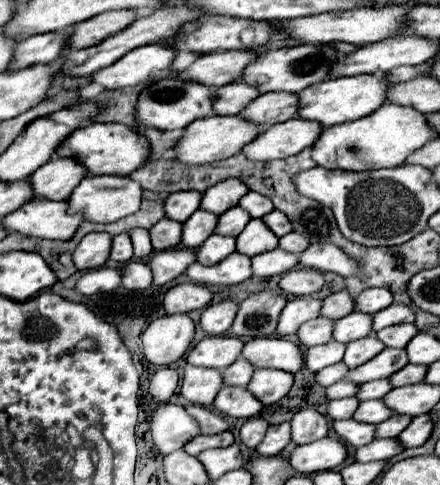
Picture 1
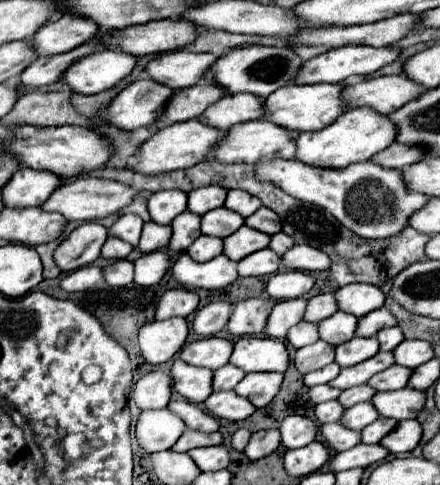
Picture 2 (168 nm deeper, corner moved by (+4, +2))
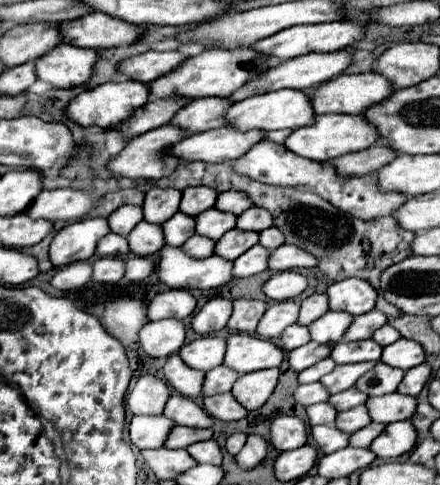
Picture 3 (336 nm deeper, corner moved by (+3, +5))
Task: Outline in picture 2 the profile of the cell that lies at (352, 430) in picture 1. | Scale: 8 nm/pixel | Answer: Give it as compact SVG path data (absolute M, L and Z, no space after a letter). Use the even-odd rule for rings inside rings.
M339 422L323 424L323 426L321 426L321 434L325 436L327 444L329 444L335 452L343 452L343 450L347 450L349 446L355 446L355 444L361 442L361 432L359 432L359 430L345 428L345 426L339 424Z

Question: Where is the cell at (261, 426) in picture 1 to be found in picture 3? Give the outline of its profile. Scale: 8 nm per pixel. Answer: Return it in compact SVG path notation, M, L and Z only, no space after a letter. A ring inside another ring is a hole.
M234 433L226 441L226 449L228 449L230 455L236 455L244 447L244 443L246 443L246 435L244 433Z

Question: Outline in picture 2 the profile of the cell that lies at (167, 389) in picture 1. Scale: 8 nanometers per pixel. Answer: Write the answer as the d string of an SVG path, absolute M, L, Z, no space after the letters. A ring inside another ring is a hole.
M159 370L145 374L135 384L133 398L141 410L165 408L171 398L171 376L165 372L159 372Z

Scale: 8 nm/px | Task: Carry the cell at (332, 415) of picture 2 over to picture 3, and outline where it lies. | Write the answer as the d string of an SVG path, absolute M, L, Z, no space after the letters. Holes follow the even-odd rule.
M316 403L306 409L310 425L334 425L336 409L330 403Z

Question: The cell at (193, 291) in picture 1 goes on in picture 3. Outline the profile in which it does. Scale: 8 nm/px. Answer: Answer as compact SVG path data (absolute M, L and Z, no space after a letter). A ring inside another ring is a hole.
M170 289L166 293L158 293L148 305L148 319L160 321L168 317L186 319L192 315L196 307L196 299L186 289Z

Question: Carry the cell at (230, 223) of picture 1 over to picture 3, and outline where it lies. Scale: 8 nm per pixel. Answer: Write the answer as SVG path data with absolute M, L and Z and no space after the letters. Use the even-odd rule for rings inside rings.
M208 209L204 211L204 215L196 217L196 233L212 241L218 241L232 227L236 227L236 217L218 209Z

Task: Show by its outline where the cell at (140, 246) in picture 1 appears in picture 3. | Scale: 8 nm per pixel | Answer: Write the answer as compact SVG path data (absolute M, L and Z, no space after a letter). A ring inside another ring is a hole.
M122 205L120 209L116 209L110 217L108 217L108 225L112 233L118 235L128 235L136 223L142 221L142 207L134 207L134 205Z

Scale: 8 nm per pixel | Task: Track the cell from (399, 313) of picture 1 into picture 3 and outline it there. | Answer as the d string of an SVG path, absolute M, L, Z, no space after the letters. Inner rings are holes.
M368 311L360 317L354 317L354 321L350 323L348 331L344 333L344 337L340 341L362 341L362 339L370 339L372 333L380 327L386 325L386 315L380 311Z

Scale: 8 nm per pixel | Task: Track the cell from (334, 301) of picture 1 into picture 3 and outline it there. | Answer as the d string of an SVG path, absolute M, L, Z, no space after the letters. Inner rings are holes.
M314 293L302 301L298 323L300 325L310 325L318 317L322 317L328 311L328 297L324 293Z

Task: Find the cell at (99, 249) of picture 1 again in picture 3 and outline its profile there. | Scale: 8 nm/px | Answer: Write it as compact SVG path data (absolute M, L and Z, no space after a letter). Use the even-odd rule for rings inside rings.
M82 219L66 225L56 233L50 243L50 261L54 267L64 267L66 263L86 261L94 255L96 243L110 233L106 219Z

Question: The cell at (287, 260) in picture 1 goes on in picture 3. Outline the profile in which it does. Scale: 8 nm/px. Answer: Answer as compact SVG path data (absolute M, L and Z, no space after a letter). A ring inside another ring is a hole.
M254 245L250 247L246 253L242 253L236 261L234 261L234 269L232 269L232 275L234 277L250 277L250 275L256 275L256 273L262 273L268 269L268 255L270 251L260 247L260 245Z

